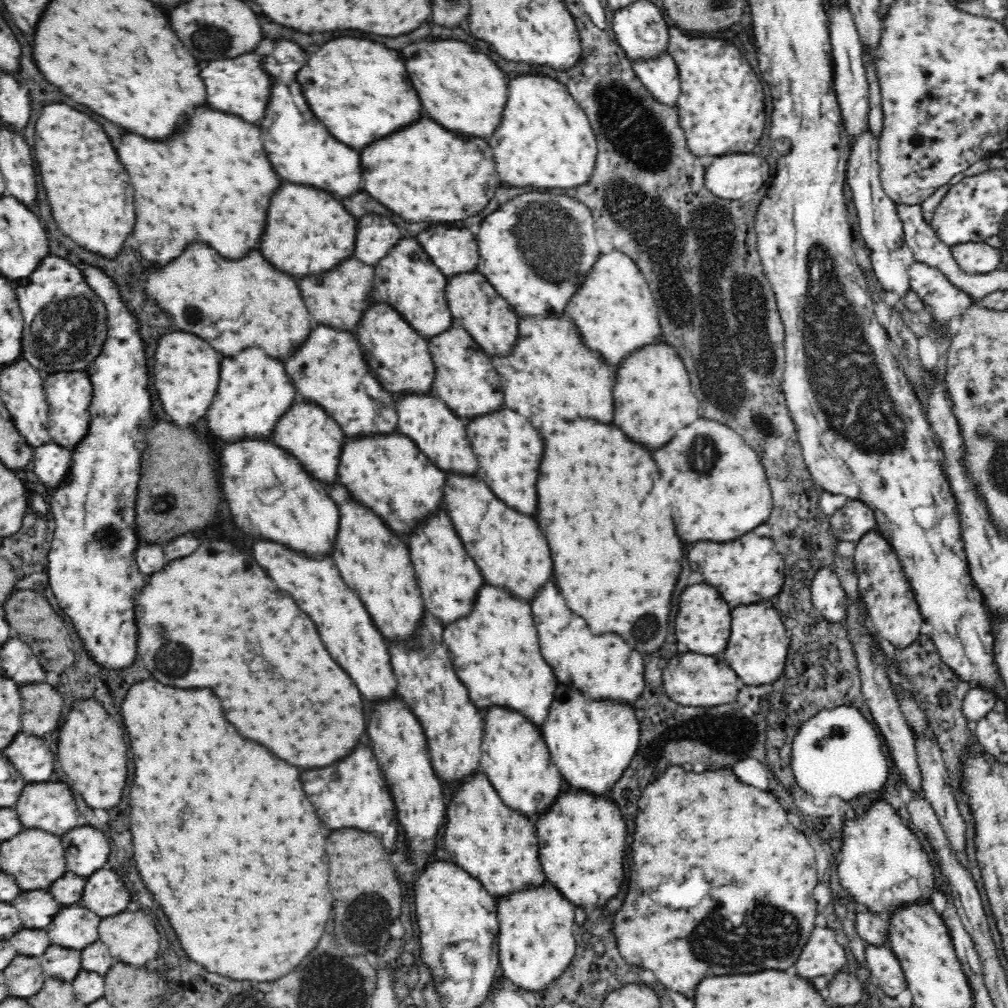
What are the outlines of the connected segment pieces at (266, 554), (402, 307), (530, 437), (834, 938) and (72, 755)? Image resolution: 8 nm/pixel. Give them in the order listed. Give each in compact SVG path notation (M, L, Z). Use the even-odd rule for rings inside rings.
M266 540L254 542L252 554L258 560L258 564L268 572L268 576L274 580L274 584L280 590L288 592L296 600L296 604L306 614L310 614L324 646L328 648L328 652L332 652L332 658L356 682L360 694L370 702L392 698L396 694L396 678L392 674L386 642L372 624L372 618L366 612L362 600L358 598L358 593L352 592L352 588L344 584L338 568L334 568L334 560L332 558L310 560L280 544Z
M416 237L410 238L404 238L400 244L393 246L390 254L375 266L374 295L396 309L402 319L428 342L455 326L445 297L448 278L430 261L430 257L418 245Z
M508 408L465 422L470 444L478 456L478 476L510 508L524 514L536 514L536 480L544 454L544 442L528 420Z
M814 928L808 944L804 946L796 968L802 978L834 976L846 964L846 944L833 929Z
M80 700L60 726L58 760L64 772L74 782L74 790L86 800L90 808L114 808L120 802L128 776L128 746L124 742L122 726L116 726L112 716L96 700Z

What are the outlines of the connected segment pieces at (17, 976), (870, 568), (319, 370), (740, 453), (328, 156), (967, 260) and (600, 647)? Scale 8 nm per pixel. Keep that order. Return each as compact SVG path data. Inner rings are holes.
M16 956L4 970L4 978L8 994L18 998L34 996L36 992L40 992L44 982L38 958L28 958L28 956Z
M872 529L856 543L852 563L858 577L858 590L866 606L869 626L880 638L888 640L894 650L908 648L925 627L925 620L892 545L876 529Z
M318 326L310 332L306 344L286 360L286 372L298 394L322 407L346 436L356 438L397 432L397 398L382 388L368 368L355 332Z
M698 418L688 428L682 428L662 450L654 452L652 458L658 462L662 480L668 484L672 518L676 524L676 532L684 542L736 540L736 536L742 536L754 530L756 526L760 526L762 520L770 518L772 494L766 482L762 462L758 454L750 446L746 446L746 442L732 428L718 424L714 420Z
M280 40L274 44L274 52L266 58L268 60L264 62L264 70L274 76L276 84L272 88L272 100L269 100L266 116L260 121L260 130L262 134L268 134L268 142L264 144L268 158L276 168L276 174L284 182L308 184L332 192L338 198L355 195L362 188L360 154L328 134L326 126L310 112L302 90L296 84L294 74L306 64L306 54L300 50L298 44L290 40Z
M966 242L951 248L956 263L968 274L986 274L1007 266L1001 248L986 242Z
M550 580L534 598L532 614L540 638L544 660L556 672L560 684L568 684L592 701L618 701L633 706L645 689L644 660L616 634L592 636L586 622L580 620L564 602Z

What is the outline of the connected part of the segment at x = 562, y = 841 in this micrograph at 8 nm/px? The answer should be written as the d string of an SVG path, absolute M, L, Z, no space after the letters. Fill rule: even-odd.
M574 790L572 794L562 792L556 798L556 804L550 808L550 812L540 816L536 830L540 840L540 862L544 874L574 906L606 906L606 902L620 892L620 886L624 882L622 862L626 848L626 824L614 802L610 802L608 798L596 798L586 791Z

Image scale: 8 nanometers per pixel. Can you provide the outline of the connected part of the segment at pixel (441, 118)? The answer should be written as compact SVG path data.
M422 40L404 48L404 58L408 58L406 70L424 104L424 112L432 120L436 120L442 128L462 134L462 137L488 140L495 133L508 98L508 80L488 54L476 52L470 44L460 40Z

